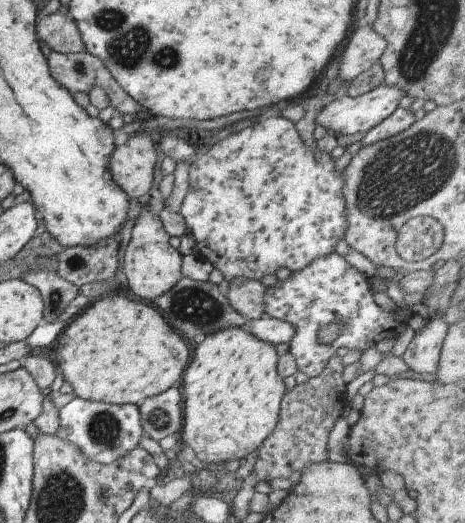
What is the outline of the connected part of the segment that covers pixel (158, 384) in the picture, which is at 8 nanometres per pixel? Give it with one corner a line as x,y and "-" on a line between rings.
114,292
101,299
99,298
93,304
88,305
83,312
72,318
69,325
57,336
57,346
55,346
55,358
57,358
57,364
59,364
58,366
61,366
61,370
63,370
65,382
68,382
71,385
73,392
75,392
77,397
84,398
85,400
116,405
139,405
145,398
157,396
157,394
169,390
171,386
175,386
179,380
182,380
183,372
185,372
185,369
192,358
192,352
193,350
190,350
188,341
181,338
181,336
165,322
165,318
163,318
163,315
157,308
145,304
142,300
131,300
131,298
127,298
126,296
116,295

